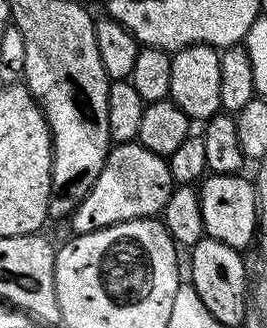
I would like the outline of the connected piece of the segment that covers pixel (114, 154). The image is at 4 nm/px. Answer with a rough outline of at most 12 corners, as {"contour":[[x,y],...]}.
{"contour":[[111,146],[68,217],[83,235],[161,216],[175,186],[163,156]]}

